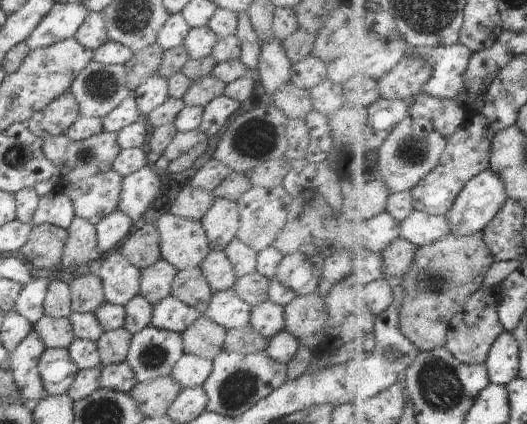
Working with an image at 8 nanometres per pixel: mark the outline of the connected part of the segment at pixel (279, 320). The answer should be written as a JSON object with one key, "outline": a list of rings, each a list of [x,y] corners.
{"outline":[[[271,301],[252,307],[250,325],[259,334],[270,339],[285,328],[284,307]]]}

